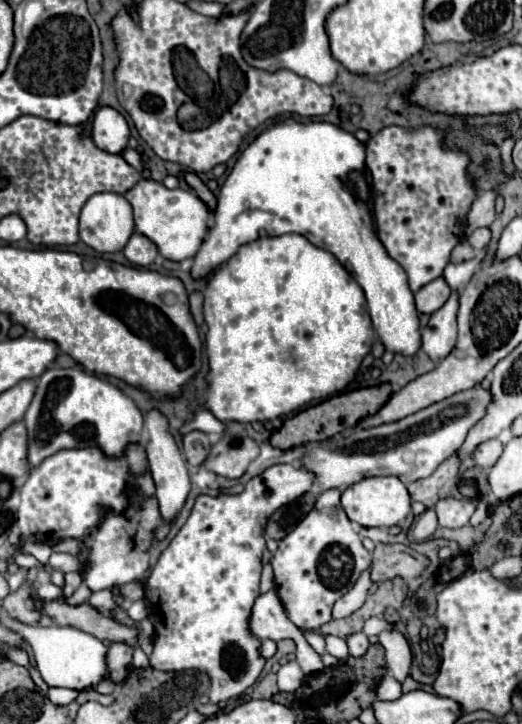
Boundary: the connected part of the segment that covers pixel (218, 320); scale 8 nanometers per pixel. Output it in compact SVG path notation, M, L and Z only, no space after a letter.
M296 233L260 237L260 241L242 245L232 259L216 269L204 291L204 321L208 325L206 353L210 365L204 409L220 421L268 421L298 411L314 399L340 393L354 379L374 341L374 327L360 285L332 253Z

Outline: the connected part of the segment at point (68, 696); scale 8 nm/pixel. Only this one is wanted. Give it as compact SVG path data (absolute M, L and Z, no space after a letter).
M52 687L52 695L48 695L48 699L56 705L68 705L78 697L76 689L62 689L62 687Z

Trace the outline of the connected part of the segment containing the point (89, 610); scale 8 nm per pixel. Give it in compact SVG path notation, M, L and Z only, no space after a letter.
M58 597L54 601L42 601L40 613L48 615L56 625L76 627L84 633L94 635L100 641L124 641L136 645L136 627L120 625L118 621L88 603L70 605L64 597Z

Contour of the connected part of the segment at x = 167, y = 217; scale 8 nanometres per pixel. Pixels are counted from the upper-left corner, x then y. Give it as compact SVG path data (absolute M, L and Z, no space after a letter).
M140 179L132 189L124 193L124 197L130 201L132 209L136 209L136 231L148 237L164 259L184 261L196 255L208 231L210 213L194 193L184 189L166 189L154 179Z

